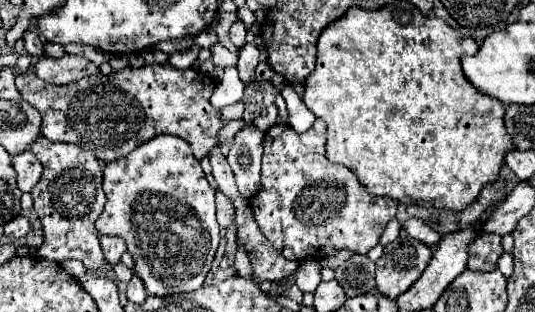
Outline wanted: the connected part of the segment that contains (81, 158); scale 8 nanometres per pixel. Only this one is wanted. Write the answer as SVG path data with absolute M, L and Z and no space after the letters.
M37 137L31 143L31 151L43 165L43 177L31 189L35 201L33 209L43 225L43 245L37 255L55 263L77 259L85 265L85 269L101 269L107 263L99 247L99 233L95 229L95 221L105 205L105 193L101 189L101 161L79 145L55 143L45 137Z

